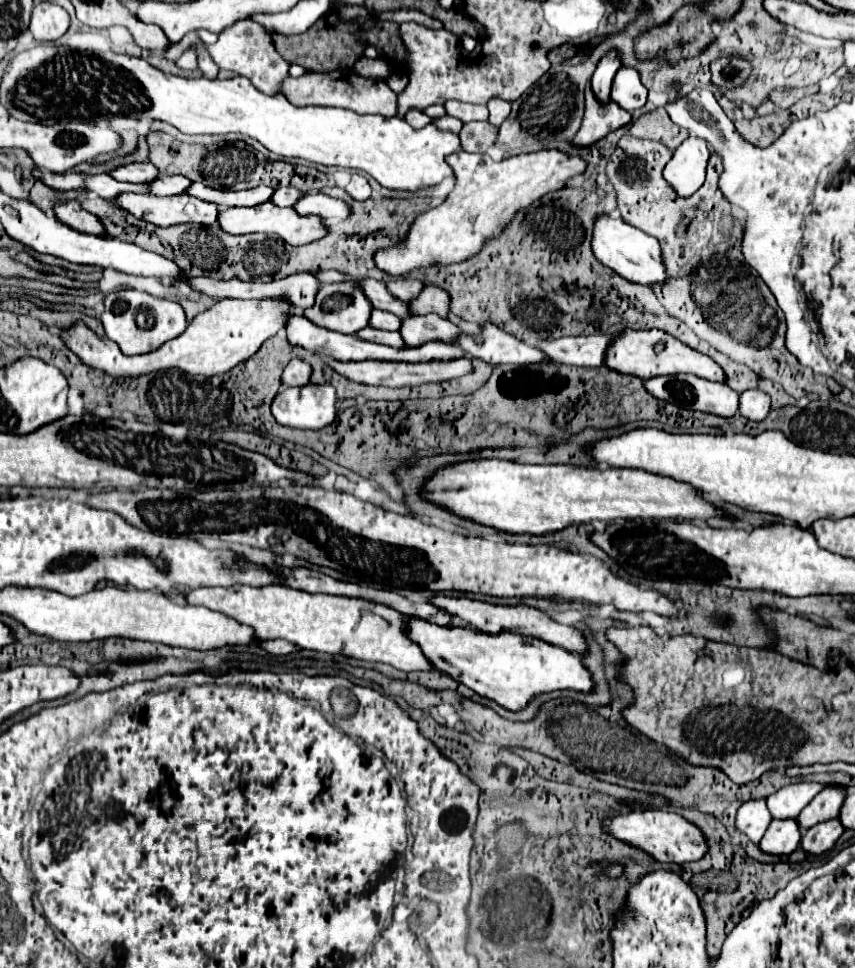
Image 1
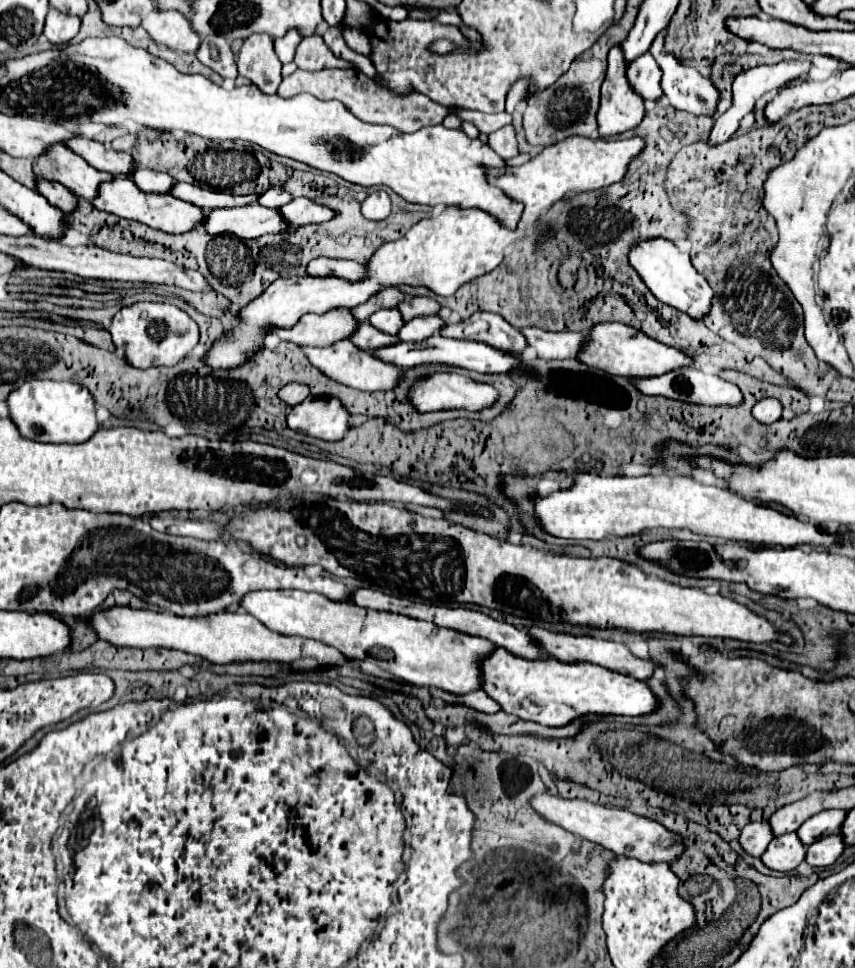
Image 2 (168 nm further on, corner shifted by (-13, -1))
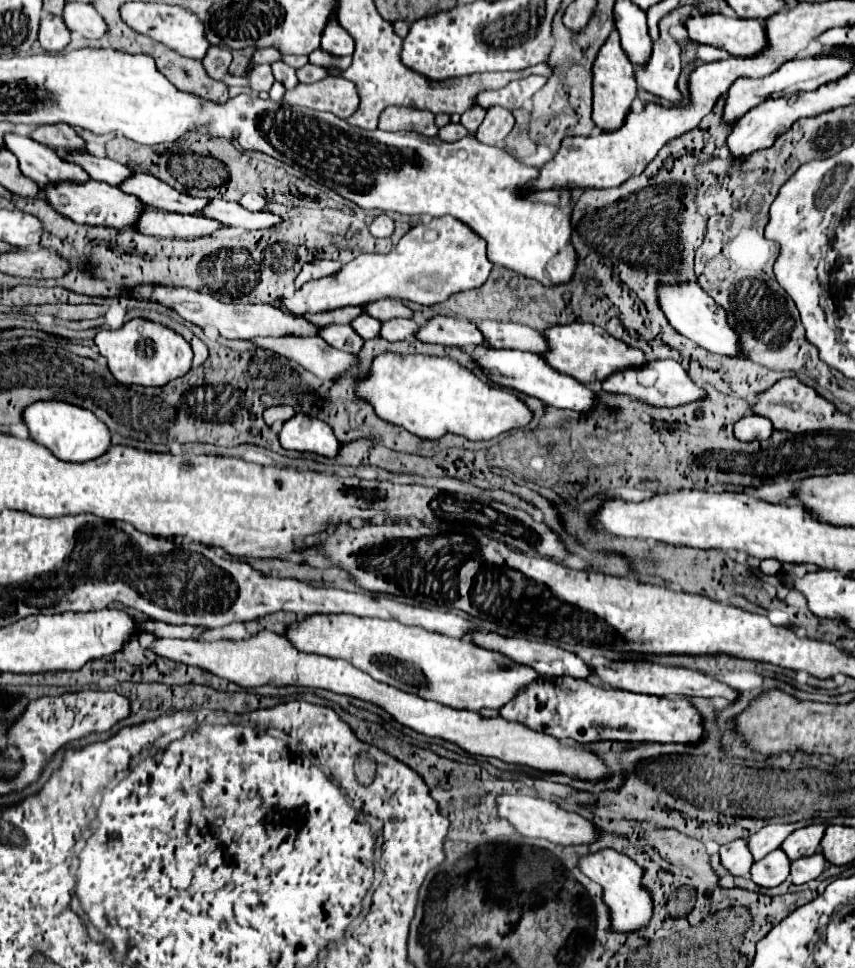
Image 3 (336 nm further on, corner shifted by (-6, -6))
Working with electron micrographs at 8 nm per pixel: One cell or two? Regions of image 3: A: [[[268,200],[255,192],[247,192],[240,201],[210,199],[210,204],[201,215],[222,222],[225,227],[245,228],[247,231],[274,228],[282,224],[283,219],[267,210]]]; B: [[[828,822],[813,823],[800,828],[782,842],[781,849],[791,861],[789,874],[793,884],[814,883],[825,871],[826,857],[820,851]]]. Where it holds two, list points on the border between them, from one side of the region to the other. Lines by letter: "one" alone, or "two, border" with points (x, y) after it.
A: two, border (238, 202), (250, 211), (266, 209)
B: two, border (819, 851), (805, 855), (791, 861)

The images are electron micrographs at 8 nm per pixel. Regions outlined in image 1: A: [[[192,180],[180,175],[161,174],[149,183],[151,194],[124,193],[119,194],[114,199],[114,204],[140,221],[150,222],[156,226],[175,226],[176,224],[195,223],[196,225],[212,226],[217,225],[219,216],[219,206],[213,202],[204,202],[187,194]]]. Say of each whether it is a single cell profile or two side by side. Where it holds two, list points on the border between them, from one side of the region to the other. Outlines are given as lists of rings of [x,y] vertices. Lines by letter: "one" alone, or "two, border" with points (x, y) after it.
A: two, border (186, 193), (166, 196), (151, 194)

